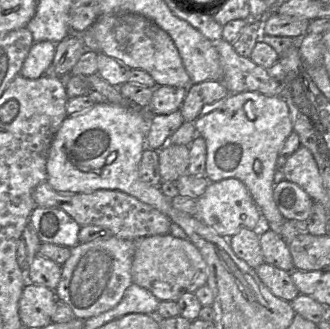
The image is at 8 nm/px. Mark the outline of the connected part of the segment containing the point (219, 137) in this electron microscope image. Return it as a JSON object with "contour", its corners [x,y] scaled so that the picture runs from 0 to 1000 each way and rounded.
{"contour":[[[748,277],[694,286],[676,316],[627,337],[588,368],[597,410],[624,432],[627,474],[618,535],[636,553],[685,541],[730,547],[797,653],[797,681],[852,717],[864,663],[827,605],[839,474],[888,398],[879,337],[848,292],[806,292]]]}

